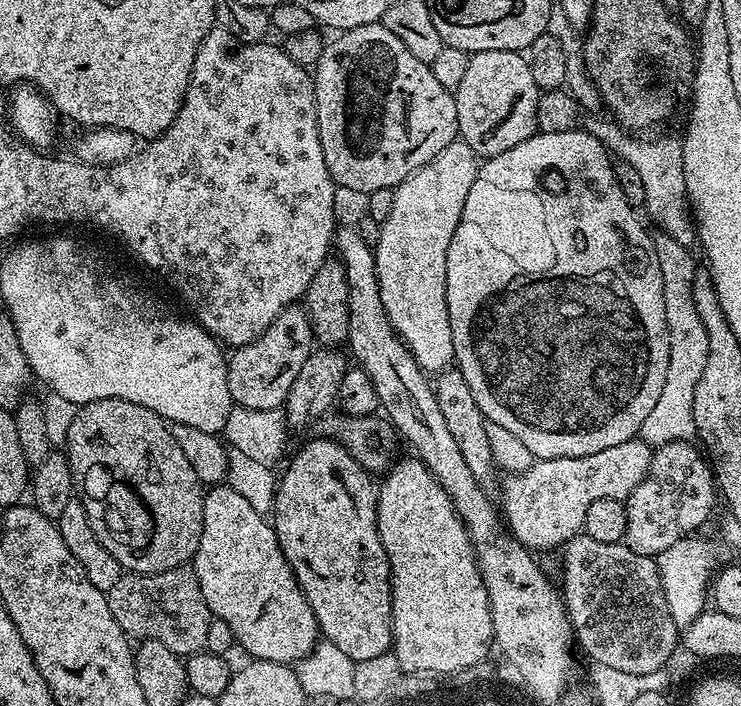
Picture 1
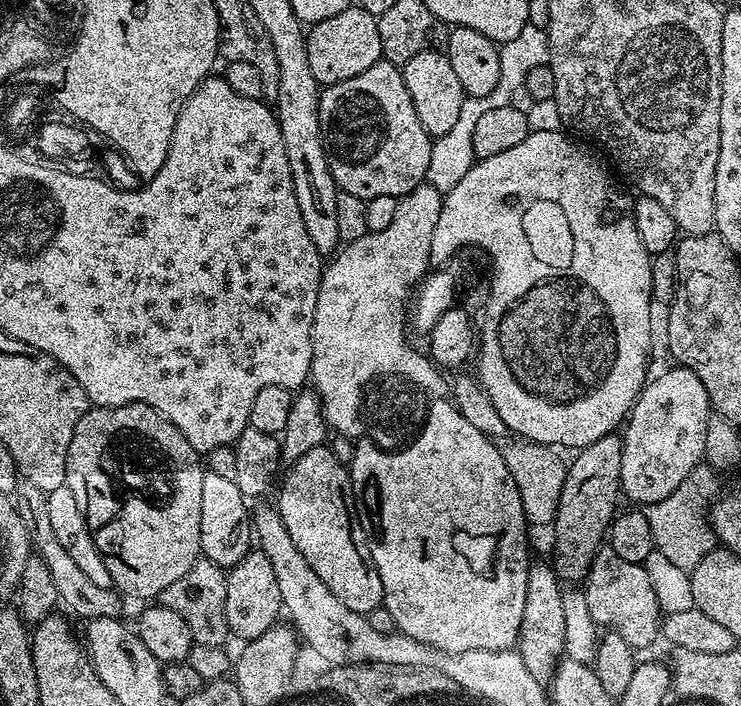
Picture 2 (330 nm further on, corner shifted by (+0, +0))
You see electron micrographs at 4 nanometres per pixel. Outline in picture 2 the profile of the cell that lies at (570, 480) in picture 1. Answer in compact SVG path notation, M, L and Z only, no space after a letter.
M671 366L665 372L660 372L656 377L644 385L640 391L640 397L636 400L636 405L628 413L626 423L622 428L622 474L620 475L620 486L625 497L629 496L633 500L633 505L647 506L666 499L673 494L674 490L685 481L696 466L705 459L706 450L706 430L712 404L706 394L706 386L702 386L702 378L694 374L694 370Z

